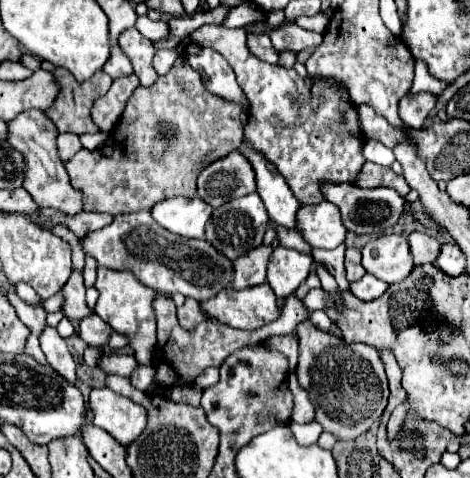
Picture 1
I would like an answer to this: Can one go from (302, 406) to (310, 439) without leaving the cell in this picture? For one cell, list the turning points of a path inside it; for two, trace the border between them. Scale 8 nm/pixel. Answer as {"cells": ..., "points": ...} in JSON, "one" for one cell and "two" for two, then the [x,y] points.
{"cells":"two","points":[[291,422],[297,424],[308,424],[315,420]]}

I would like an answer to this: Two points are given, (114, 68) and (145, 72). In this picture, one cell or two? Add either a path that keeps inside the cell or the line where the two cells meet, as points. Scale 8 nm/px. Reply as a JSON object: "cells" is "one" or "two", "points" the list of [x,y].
{"cells":"two","points":[[116,43],[120,46],[120,49],[128,56],[128,59],[130,59],[133,67],[133,74]]}

